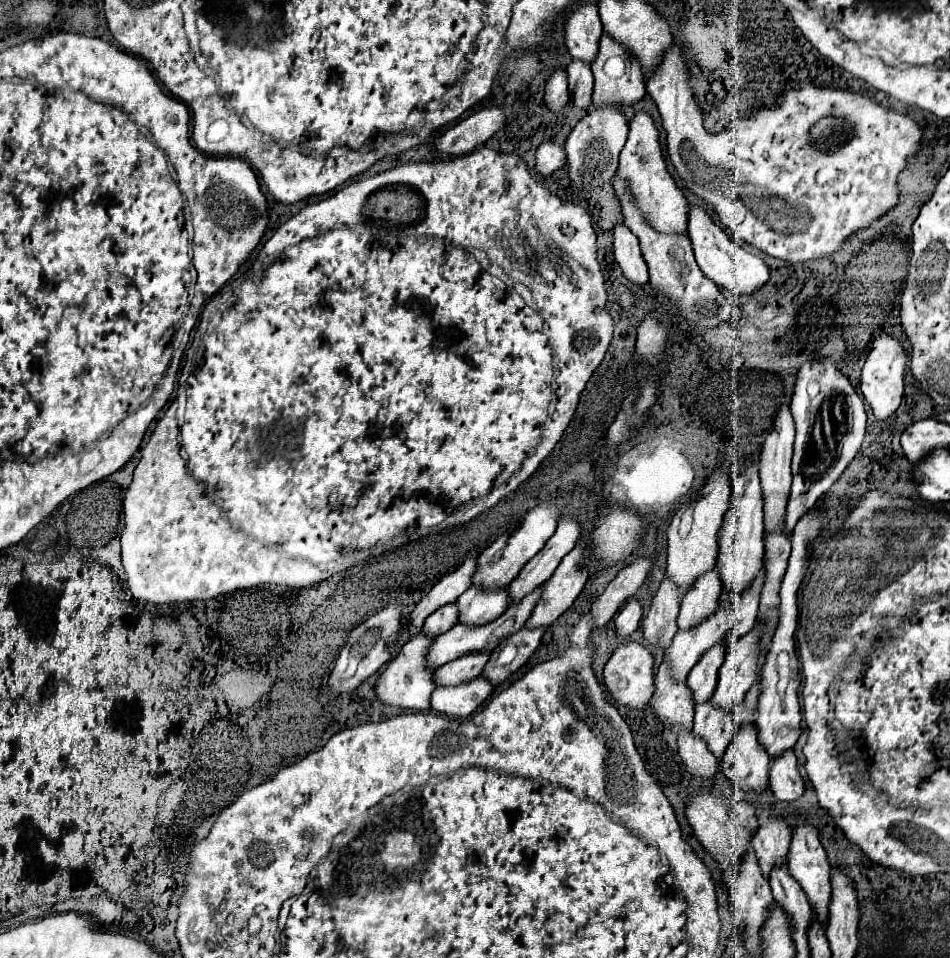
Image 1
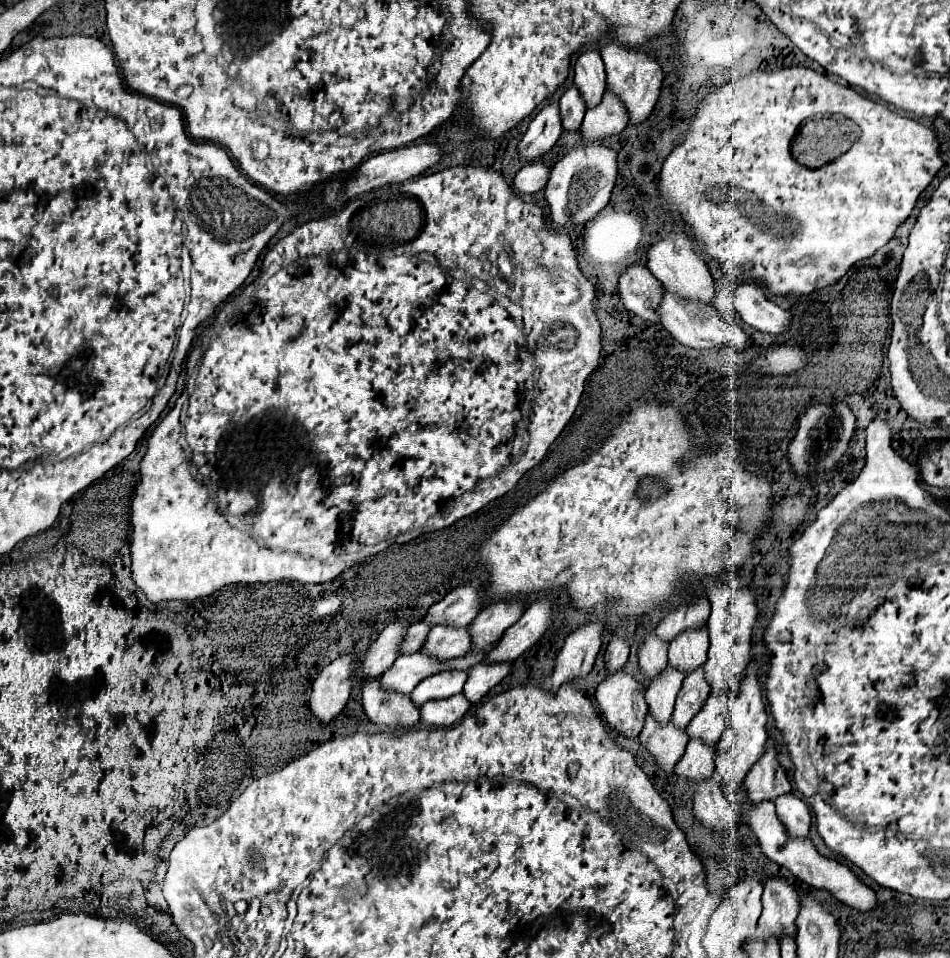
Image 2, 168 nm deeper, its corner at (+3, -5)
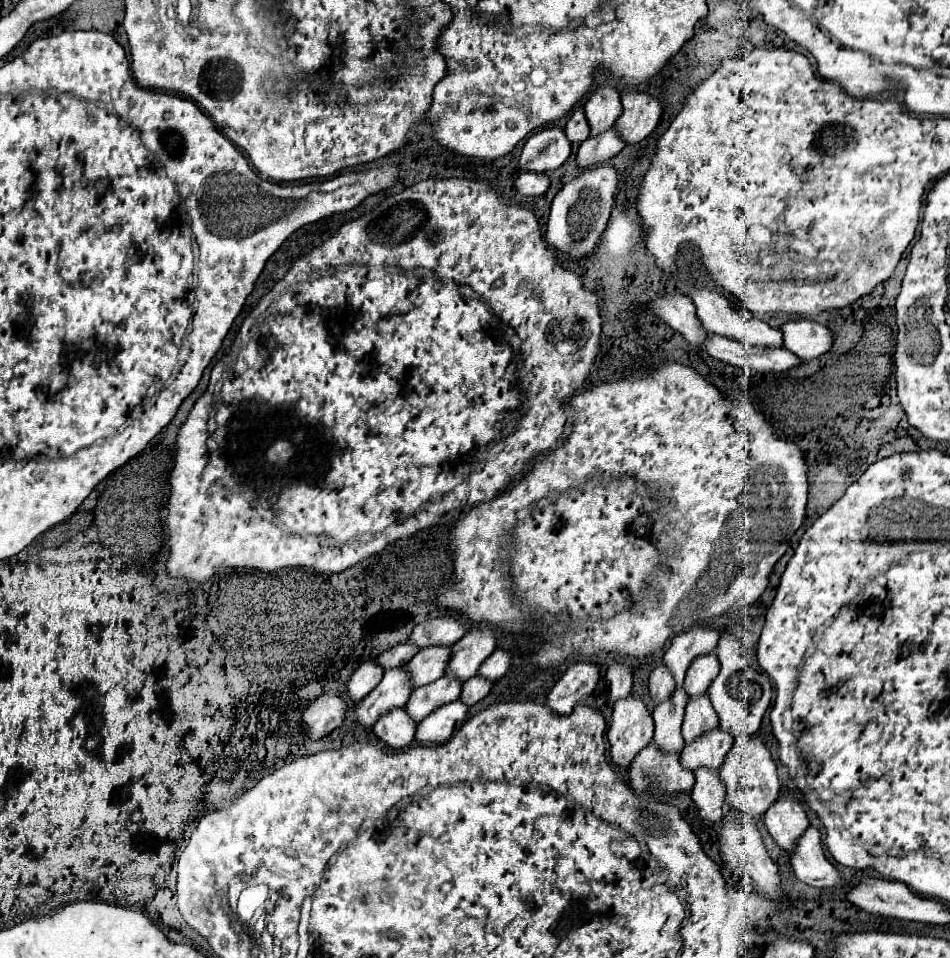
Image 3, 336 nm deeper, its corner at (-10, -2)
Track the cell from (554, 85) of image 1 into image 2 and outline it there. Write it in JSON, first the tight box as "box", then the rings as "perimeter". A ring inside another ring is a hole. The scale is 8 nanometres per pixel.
{"box":[518,101,562,161],"perimeter":[[[552,101],[532,119],[526,135],[522,137],[522,141],[518,145],[518,151],[522,157],[534,161],[542,153],[546,153],[554,147],[560,133],[562,133],[562,119],[560,119],[560,111],[558,111],[558,103]]]}

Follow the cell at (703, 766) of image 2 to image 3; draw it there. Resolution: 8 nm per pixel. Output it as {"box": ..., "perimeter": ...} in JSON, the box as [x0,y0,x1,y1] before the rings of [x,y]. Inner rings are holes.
{"box":[691,768,725,822],"perimeter":[[[699,768],[695,772],[695,786],[691,792],[691,798],[693,798],[701,818],[705,818],[709,822],[721,822],[721,818],[723,818],[725,788],[717,774],[719,772]]]}

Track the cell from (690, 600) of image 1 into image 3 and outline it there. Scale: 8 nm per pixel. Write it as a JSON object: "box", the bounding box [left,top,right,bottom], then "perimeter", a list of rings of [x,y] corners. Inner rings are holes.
{"box":[683,652,719,698],"perimeter":[[[715,652],[707,654],[699,660],[693,660],[691,668],[687,670],[685,684],[683,684],[687,698],[695,698],[695,696],[705,694],[717,674],[719,674],[719,660],[717,660]]]}

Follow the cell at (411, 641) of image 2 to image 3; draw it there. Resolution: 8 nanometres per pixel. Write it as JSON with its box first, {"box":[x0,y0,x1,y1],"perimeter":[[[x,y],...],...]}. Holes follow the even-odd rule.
{"box":[375,644,417,670],"perimeter":[[[399,644],[391,650],[385,650],[383,654],[379,654],[375,658],[375,664],[383,666],[385,670],[391,670],[391,668],[399,668],[403,664],[407,664],[407,660],[411,660],[411,656],[417,654],[417,648],[411,648],[411,644]]]}

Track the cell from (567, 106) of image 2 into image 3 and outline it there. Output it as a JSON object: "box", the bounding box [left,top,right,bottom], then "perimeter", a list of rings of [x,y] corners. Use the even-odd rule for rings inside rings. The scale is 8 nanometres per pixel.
{"box":[565,108,589,144],"perimeter":[[[581,108],[571,114],[571,118],[565,126],[565,134],[567,134],[569,142],[577,142],[577,144],[581,144],[583,140],[589,138],[589,124],[587,124],[585,112]]]}

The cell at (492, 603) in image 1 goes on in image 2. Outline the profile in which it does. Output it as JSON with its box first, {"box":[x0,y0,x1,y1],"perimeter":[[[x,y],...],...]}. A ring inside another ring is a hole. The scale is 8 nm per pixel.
{"box":[422,625,472,661],"perimeter":[[[434,625],[430,631],[430,639],[426,639],[426,647],[422,651],[446,661],[452,657],[466,655],[472,649],[472,637],[468,627],[454,627],[454,625]]]}

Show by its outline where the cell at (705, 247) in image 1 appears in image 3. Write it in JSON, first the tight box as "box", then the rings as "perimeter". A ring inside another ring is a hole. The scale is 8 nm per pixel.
{"box":[781,320,833,360],"perimeter":[[[795,320],[781,328],[785,348],[791,350],[801,360],[817,358],[831,350],[833,334],[813,320]]]}

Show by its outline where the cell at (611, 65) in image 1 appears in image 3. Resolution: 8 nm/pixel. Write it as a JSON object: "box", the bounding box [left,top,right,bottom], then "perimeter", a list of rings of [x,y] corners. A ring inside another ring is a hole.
{"box":[577,128,623,168],"perimeter":[[[609,128],[607,132],[599,134],[597,138],[587,138],[579,152],[577,152],[577,166],[579,168],[591,168],[595,164],[603,164],[609,158],[613,158],[615,154],[619,154],[623,150],[623,140],[619,140],[615,136],[615,128]]]}

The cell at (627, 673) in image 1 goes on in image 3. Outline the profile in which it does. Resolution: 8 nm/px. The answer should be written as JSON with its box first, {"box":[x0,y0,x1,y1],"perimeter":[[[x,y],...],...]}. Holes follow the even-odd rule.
{"box":[607,694,653,768],"perimeter":[[[631,694],[615,702],[607,740],[611,746],[611,760],[619,768],[627,768],[653,740],[653,718],[639,696]]]}

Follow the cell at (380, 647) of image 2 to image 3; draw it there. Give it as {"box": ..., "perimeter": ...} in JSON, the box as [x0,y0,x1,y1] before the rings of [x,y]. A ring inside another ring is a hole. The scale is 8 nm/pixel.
{"box":[345,662,383,702],"perimeter":[[[363,662],[351,676],[351,680],[347,682],[347,688],[345,688],[345,698],[353,700],[353,702],[359,702],[361,698],[365,698],[379,682],[381,682],[381,676],[383,676],[383,668],[379,668],[377,664],[373,662]]]}

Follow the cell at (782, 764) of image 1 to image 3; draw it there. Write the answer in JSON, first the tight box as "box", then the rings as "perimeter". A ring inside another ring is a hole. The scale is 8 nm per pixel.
{"box":[791,826,847,890],"perimeter":[[[813,826],[799,838],[797,850],[791,854],[791,866],[795,876],[813,888],[835,890],[847,886],[837,868],[827,860],[821,846],[821,834]]]}

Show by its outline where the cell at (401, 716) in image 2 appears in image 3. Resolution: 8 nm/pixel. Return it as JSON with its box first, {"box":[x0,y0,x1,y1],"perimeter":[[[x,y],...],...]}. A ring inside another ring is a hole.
{"box":[373,708,417,750],"perimeter":[[[401,708],[395,712],[387,712],[387,716],[381,716],[377,720],[373,732],[385,746],[389,746],[393,750],[401,750],[413,742],[415,728],[417,728],[417,724],[411,722],[405,708]]]}

